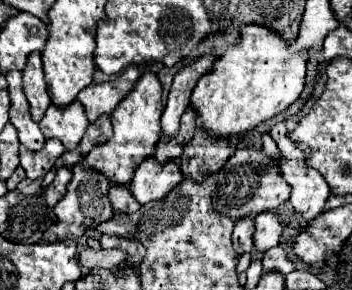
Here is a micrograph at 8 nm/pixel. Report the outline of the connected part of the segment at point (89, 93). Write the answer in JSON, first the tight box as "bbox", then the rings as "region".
{"bbox":[78,64,140,122],"region":[[[130,64],[114,80],[86,86],[78,94],[78,100],[84,104],[88,120],[94,122],[100,114],[110,114],[118,106],[118,102],[134,88],[138,76],[140,76],[138,64]]]}

